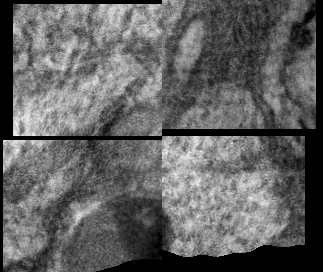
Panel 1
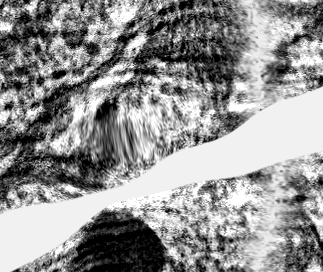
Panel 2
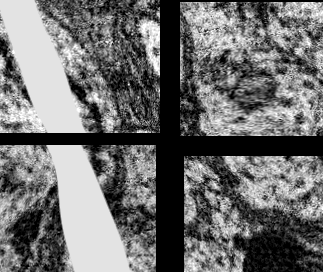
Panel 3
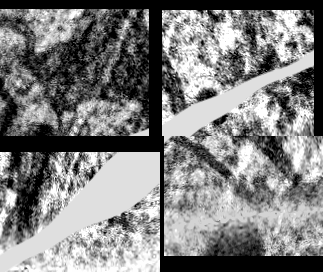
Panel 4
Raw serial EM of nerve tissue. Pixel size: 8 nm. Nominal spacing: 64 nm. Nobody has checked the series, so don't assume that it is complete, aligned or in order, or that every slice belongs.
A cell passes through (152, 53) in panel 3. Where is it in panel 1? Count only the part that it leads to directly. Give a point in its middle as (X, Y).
(190, 44)

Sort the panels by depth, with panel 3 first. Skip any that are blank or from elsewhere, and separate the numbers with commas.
3, 1, 2, 4

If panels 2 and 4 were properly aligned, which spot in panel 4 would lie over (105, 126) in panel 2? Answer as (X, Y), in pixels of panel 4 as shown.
(214, 167)

